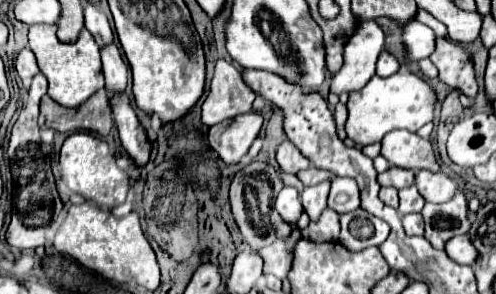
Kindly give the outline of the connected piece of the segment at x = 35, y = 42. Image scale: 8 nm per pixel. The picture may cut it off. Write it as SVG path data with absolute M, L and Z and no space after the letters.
M36 24L30 26L28 32L30 40L30 50L34 52L38 60L40 72L48 78L48 96L58 102L60 106L76 108L82 102L86 102L94 92L104 88L104 76L102 76L102 66L100 66L100 50L90 36L90 32L84 28L78 36L76 42L72 44L62 44L56 38L56 26L48 24Z

